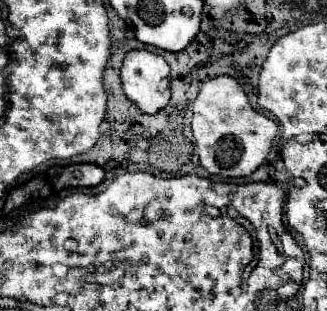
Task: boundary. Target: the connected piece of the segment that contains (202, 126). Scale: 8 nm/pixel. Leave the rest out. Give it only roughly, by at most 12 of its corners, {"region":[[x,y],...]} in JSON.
{"region":[[236,79],[202,83],[194,145],[210,175],[246,177],[278,125]]}

